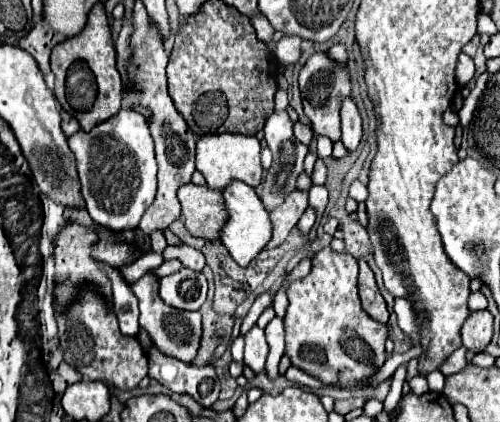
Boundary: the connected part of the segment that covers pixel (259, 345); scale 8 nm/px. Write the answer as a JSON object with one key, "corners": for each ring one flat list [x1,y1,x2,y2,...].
{"corners":[[257,325,245,335,245,365,253,373,261,373,265,369,265,359,269,353,269,345,265,341,263,329]]}

